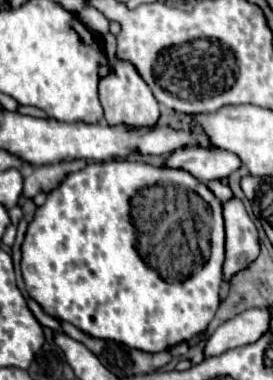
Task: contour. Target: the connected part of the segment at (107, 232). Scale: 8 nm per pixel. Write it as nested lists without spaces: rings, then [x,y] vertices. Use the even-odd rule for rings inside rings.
[[[106,161],[106,163],[88,163],[82,171],[70,173],[56,189],[52,189],[48,193],[46,203],[36,209],[34,219],[28,225],[28,231],[26,231],[26,237],[24,237],[24,243],[22,243],[22,263],[20,265],[22,265],[22,279],[24,279],[24,285],[26,285],[28,297],[32,297],[42,307],[42,311],[46,315],[50,315],[50,317],[54,317],[58,321],[68,321],[68,323],[76,325],[80,331],[88,333],[90,337],[116,341],[116,343],[122,343],[122,345],[128,345],[128,347],[140,349],[140,351],[158,353],[158,351],[166,351],[166,349],[174,347],[176,343],[182,343],[182,341],[188,341],[188,339],[200,335],[208,327],[208,323],[212,321],[212,317],[214,317],[214,313],[218,309],[218,303],[220,303],[218,291],[220,291],[220,285],[222,285],[222,263],[224,263],[224,221],[222,221],[222,207],[214,199],[214,195],[210,197],[210,193],[204,189],[204,185],[200,185],[200,181],[196,177],[192,177],[190,173],[184,173],[182,169],[152,167],[152,165],[146,165],[146,163],[132,163],[132,161]],[[156,183],[176,183],[176,185],[182,185],[182,187],[188,187],[188,189],[190,189],[190,185],[198,185],[196,187],[196,193],[200,197],[204,195],[206,203],[212,207],[212,219],[214,219],[214,223],[212,223],[212,257],[210,257],[210,261],[198,273],[194,273],[190,279],[186,279],[182,283],[168,283],[168,281],[164,281],[156,271],[148,269],[144,265],[144,261],[140,259],[140,255],[136,253],[136,237],[134,237],[134,227],[132,227],[132,221],[130,221],[130,199],[132,199],[132,195],[138,189],[150,187],[150,185],[156,185]]]

